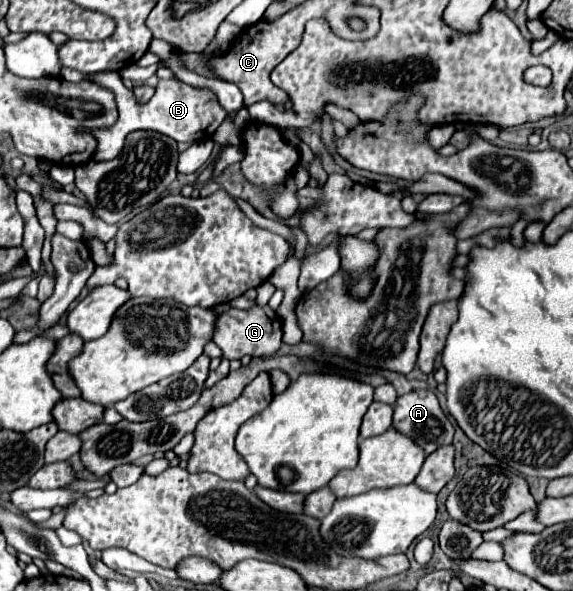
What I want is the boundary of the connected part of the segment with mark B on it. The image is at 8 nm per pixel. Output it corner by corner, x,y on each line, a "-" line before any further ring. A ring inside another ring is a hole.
117,71
93,73
93,75
89,75
89,81
113,91
117,107
119,107
117,125
113,125
113,129
99,129
95,133
95,139
99,141
99,145
93,155
93,161
107,161
107,159
117,157
123,149
125,135
131,131
137,131
137,129
149,129
149,131
163,133
175,141
193,143
197,139
211,137
215,133
215,129
227,117
227,113
219,107
215,95
209,89
197,89
197,87
191,87
191,85
185,85
179,81
159,81
155,95
145,105
139,105
137,101
133,101
133,93
121,83
121,77

